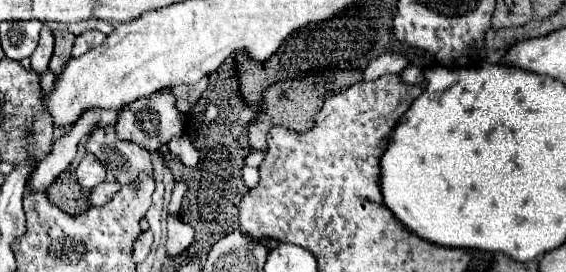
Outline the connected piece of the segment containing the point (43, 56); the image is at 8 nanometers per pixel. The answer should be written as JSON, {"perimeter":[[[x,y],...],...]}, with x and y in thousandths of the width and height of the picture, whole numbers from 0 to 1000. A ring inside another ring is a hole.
{"perimeter":[[[76,99],[72,107],[72,143],[69,143],[69,165],[65,180],[58,188],[58,202],[51,210],[55,217],[55,254],[62,268],[80,268],[83,246],[87,246],[87,217],[90,217],[90,195],[94,195],[94,121],[90,107]]]}

